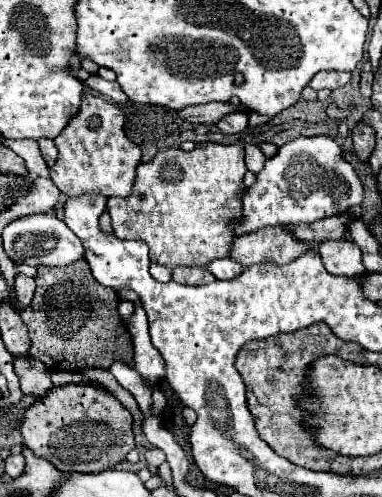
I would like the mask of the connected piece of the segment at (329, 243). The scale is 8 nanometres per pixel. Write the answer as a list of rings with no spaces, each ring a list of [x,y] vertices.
[[[326,240],[318,248],[324,268],[334,276],[360,276],[364,274],[362,264],[362,252],[360,248],[350,240]]]

